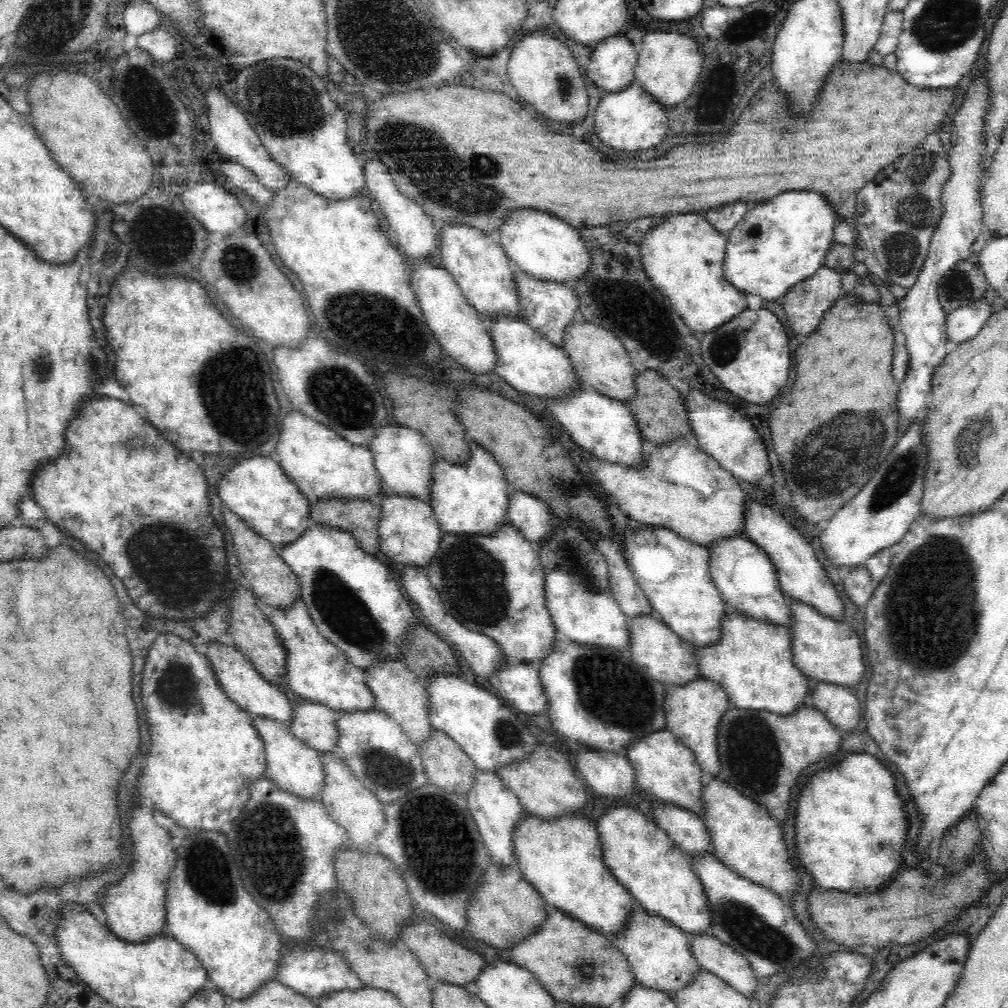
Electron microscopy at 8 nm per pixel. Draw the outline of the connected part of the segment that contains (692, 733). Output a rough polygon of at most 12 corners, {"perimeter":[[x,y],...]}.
{"perimeter":[[694,679],[666,692],[665,729],[718,778],[725,690]]}

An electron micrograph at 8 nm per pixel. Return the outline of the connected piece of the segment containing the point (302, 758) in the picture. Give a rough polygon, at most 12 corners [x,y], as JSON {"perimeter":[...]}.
{"perimeter":[[253,717],[265,774],[297,797],[319,800],[321,753],[288,725]]}

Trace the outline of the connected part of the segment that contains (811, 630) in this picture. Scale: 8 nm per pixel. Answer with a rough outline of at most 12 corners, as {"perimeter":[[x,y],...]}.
{"perimeter":[[792,600],[793,663],[812,682],[854,691],[861,641]]}

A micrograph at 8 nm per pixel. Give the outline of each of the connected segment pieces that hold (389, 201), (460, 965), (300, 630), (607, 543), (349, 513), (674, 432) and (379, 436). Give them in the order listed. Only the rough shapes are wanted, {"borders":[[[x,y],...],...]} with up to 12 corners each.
{"borders":[[[364,164],[396,247],[420,260],[436,256],[439,227],[404,196],[386,166]],[[434,921],[401,939],[433,982],[472,990],[487,962]],[[303,600],[269,620],[284,682],[338,714],[378,710],[365,670],[320,635]],[[616,540],[596,548],[606,560],[609,588],[628,618],[659,618],[628,569]],[[310,502],[310,524],[351,533],[372,556],[380,551],[377,502]],[[652,369],[628,400],[646,442],[691,434],[683,398]],[[388,424],[368,444],[387,490],[431,504],[438,456]]]}

